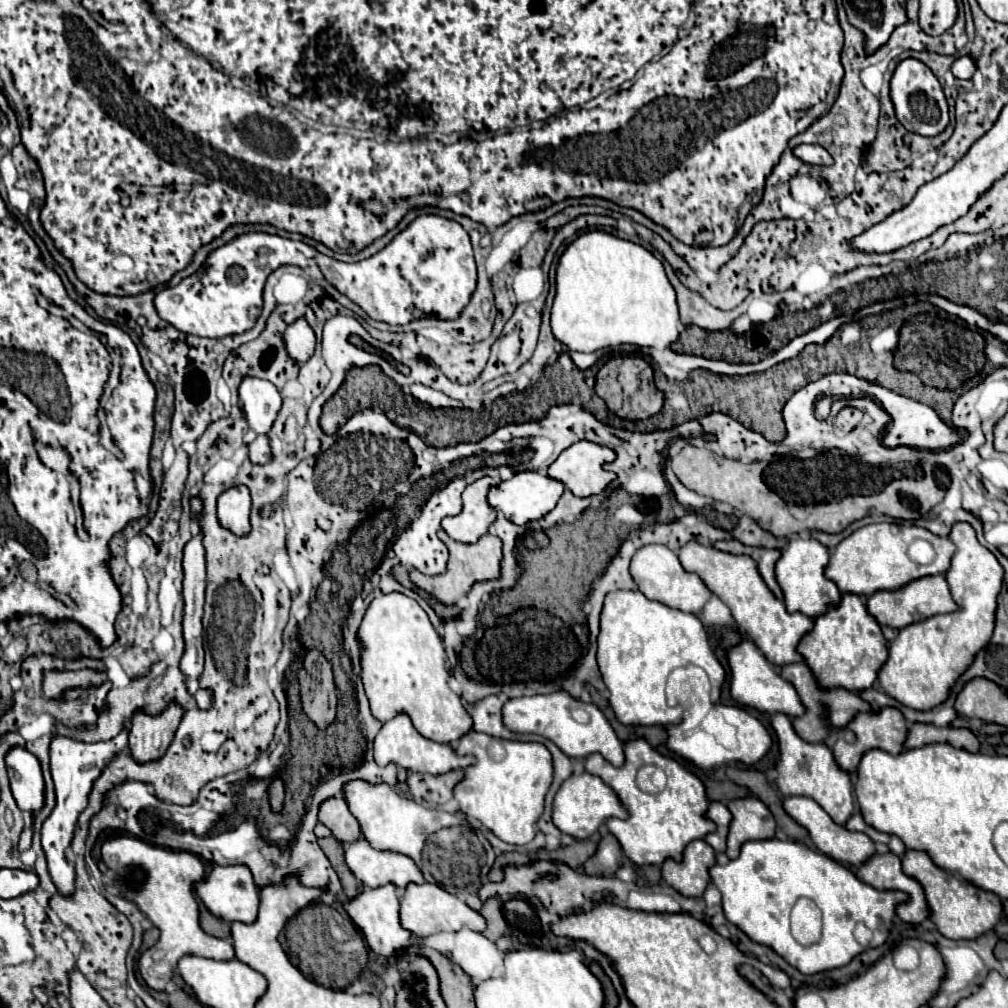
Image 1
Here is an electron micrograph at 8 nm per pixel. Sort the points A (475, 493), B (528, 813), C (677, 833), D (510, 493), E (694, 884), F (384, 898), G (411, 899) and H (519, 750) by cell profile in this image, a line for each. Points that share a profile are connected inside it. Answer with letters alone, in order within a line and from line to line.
A
B H
C
D
E
F
G

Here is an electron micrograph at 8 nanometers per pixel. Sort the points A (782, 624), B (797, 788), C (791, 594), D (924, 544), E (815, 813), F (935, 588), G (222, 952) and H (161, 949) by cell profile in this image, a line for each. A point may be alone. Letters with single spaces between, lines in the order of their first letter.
A
B
C
D
E
F
G H

